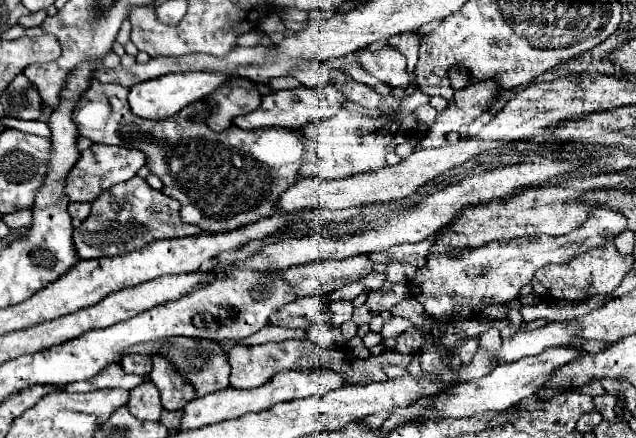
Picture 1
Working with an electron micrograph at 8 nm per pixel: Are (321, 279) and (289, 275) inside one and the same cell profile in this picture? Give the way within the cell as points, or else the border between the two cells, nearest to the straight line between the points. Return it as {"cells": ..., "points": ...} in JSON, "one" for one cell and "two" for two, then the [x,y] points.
{"cells":"one","points":[[321,275]]}

